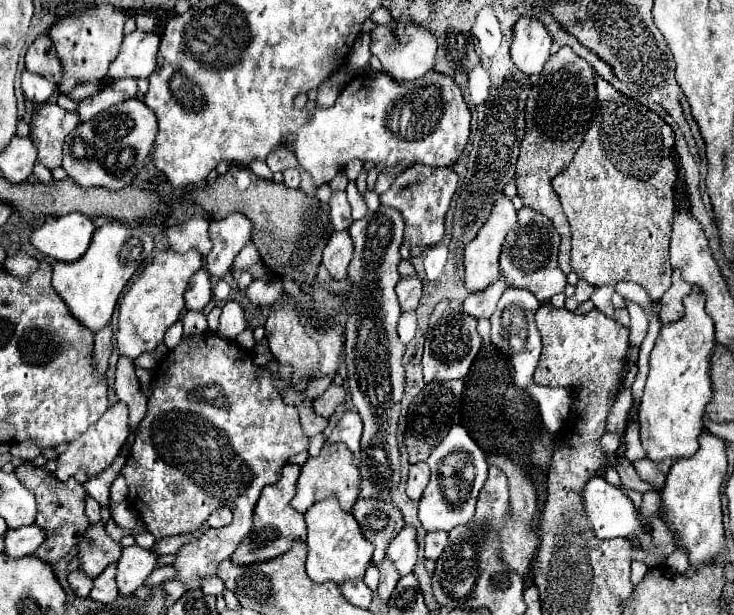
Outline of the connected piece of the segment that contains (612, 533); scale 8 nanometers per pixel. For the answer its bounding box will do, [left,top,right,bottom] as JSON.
[581,476,645,540]

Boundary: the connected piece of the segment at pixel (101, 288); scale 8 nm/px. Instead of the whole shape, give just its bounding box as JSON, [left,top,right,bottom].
[53,222,153,332]

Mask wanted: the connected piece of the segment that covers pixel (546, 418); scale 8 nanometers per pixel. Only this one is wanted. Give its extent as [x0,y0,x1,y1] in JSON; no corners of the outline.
[529,384,573,438]

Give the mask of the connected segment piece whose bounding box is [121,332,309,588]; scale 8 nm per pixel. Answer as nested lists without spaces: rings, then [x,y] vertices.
[[[209,332],[189,336],[169,350],[165,362],[157,368],[147,416],[137,430],[131,454],[121,470],[121,476],[129,486],[127,502],[141,516],[155,540],[197,532],[213,510],[223,506],[231,508],[233,520],[229,526],[207,528],[195,544],[187,544],[177,552],[175,568],[179,570],[179,580],[189,588],[199,588],[201,580],[215,576],[219,562],[227,560],[241,540],[250,534],[253,510],[261,490],[277,482],[287,460],[307,450],[307,444],[309,438],[299,426],[299,410],[283,404],[273,386],[273,376],[265,368],[259,370],[249,354],[245,360],[237,342],[223,340]]]

